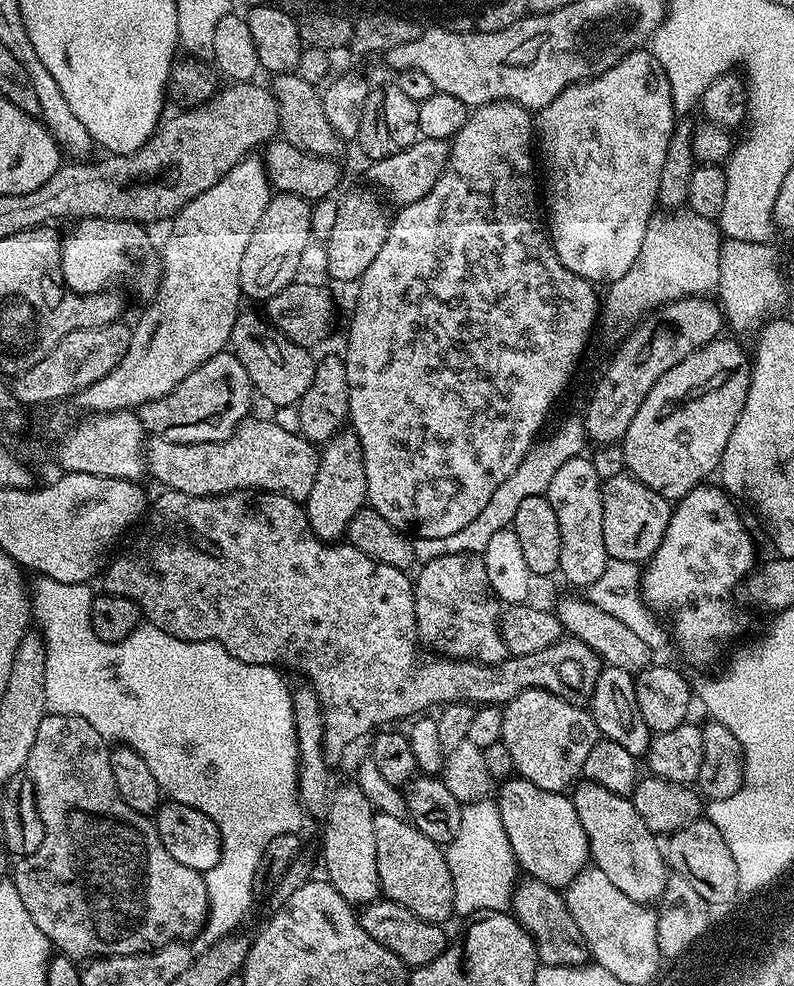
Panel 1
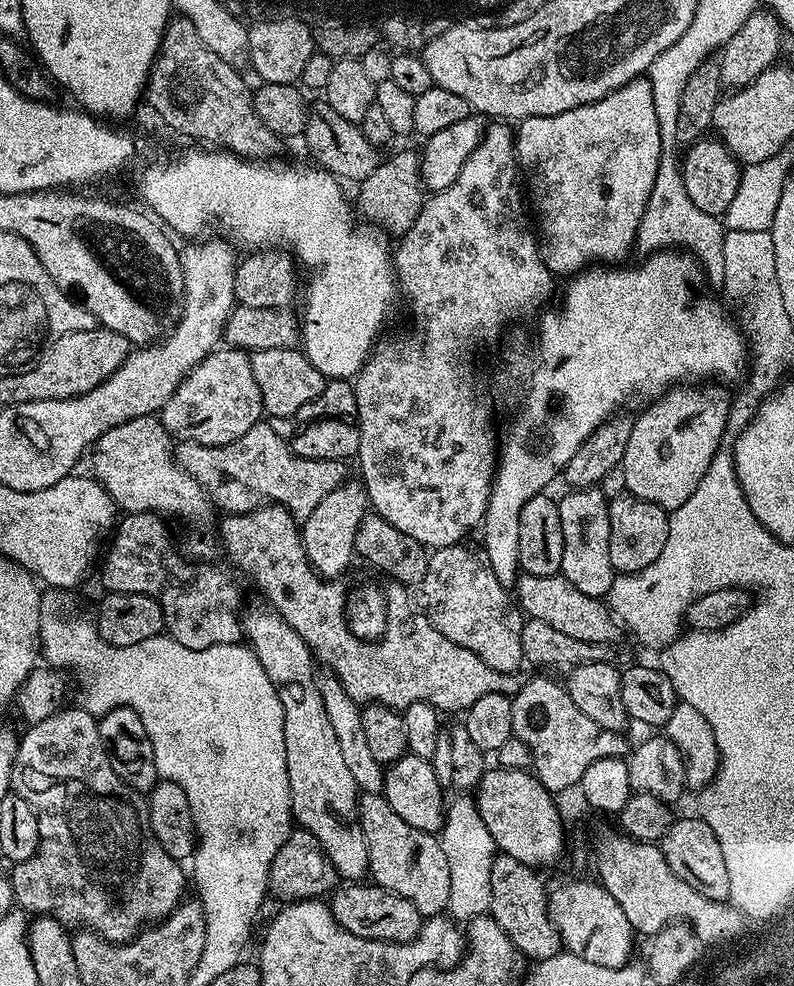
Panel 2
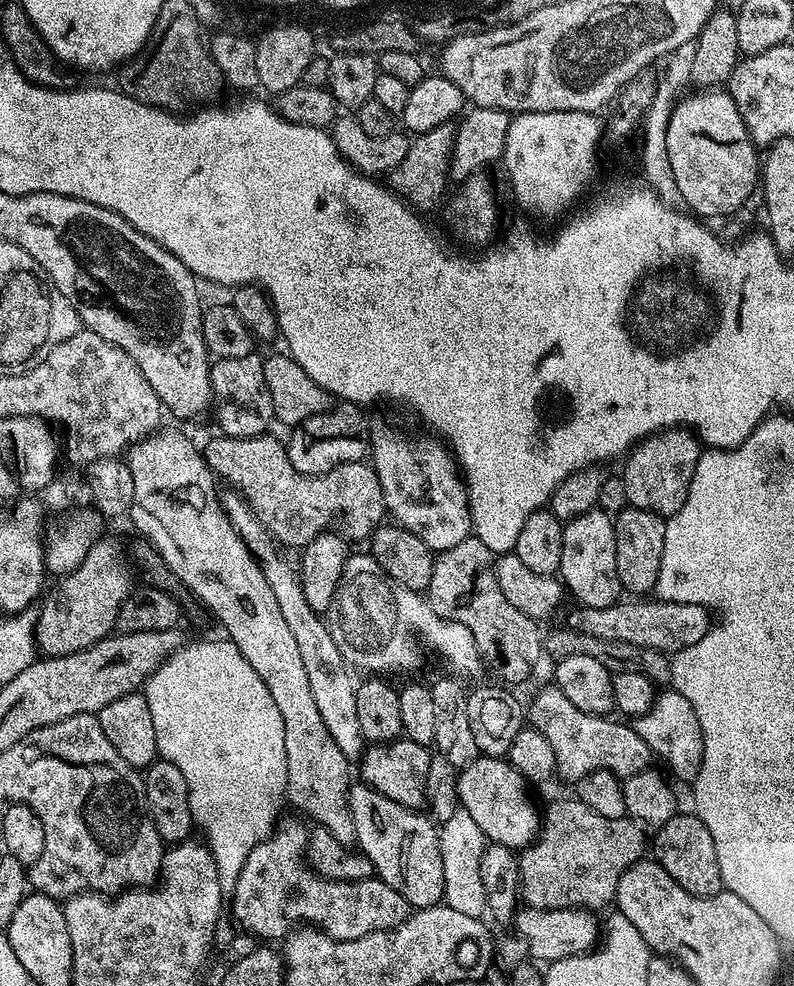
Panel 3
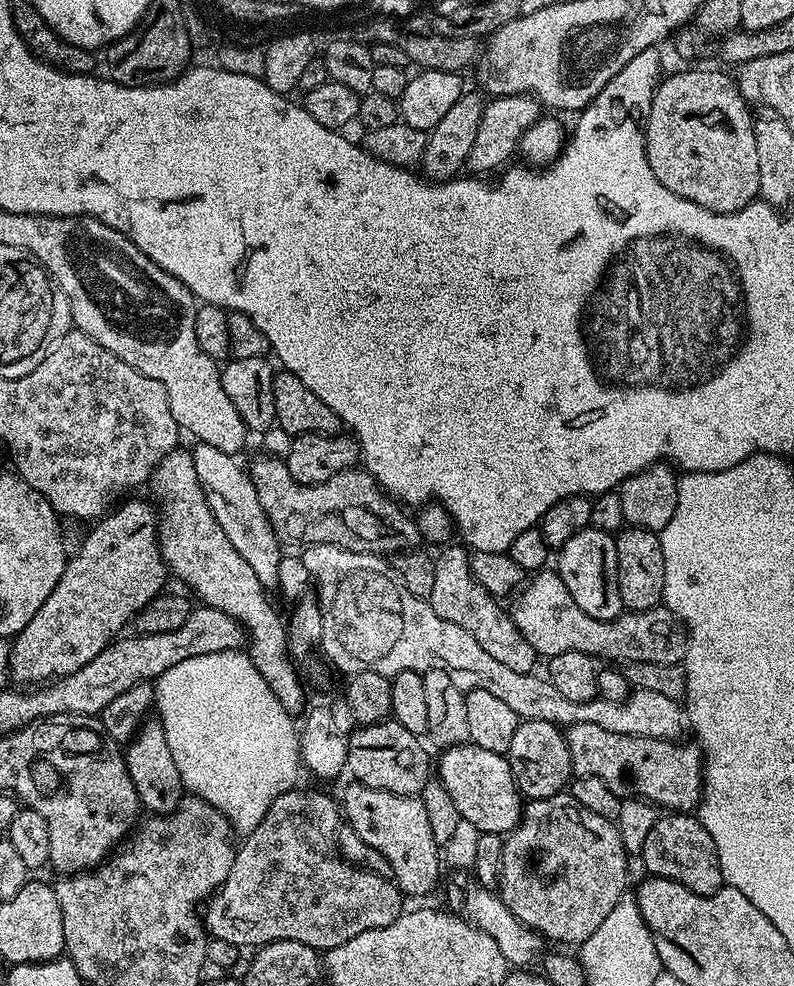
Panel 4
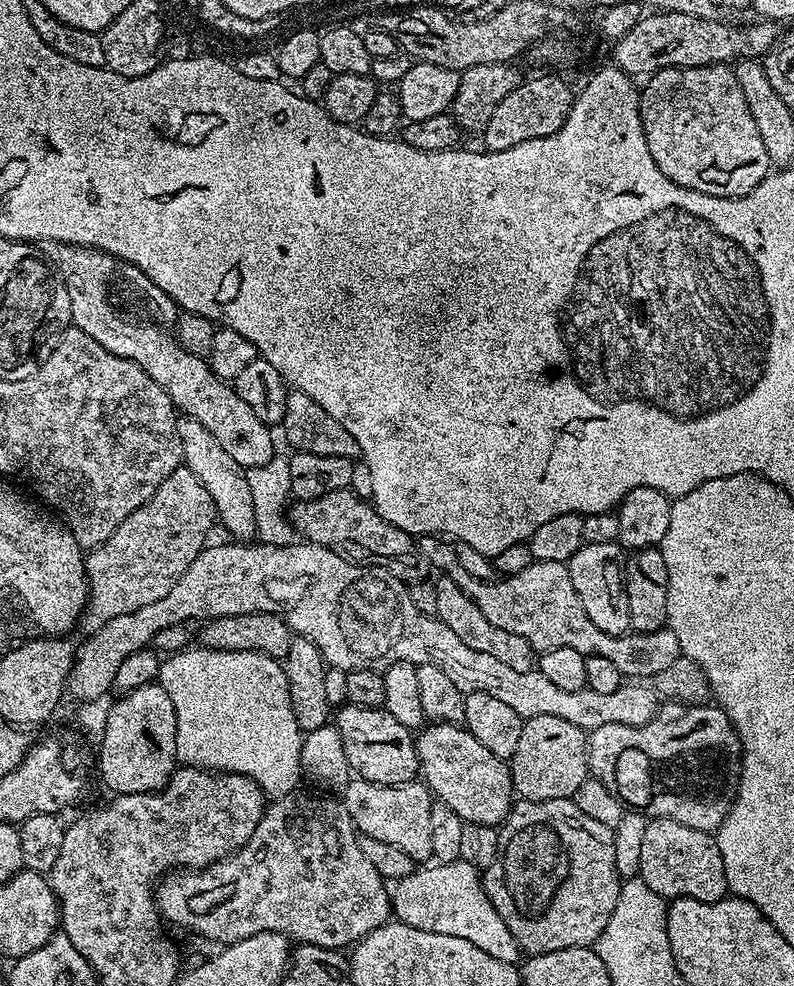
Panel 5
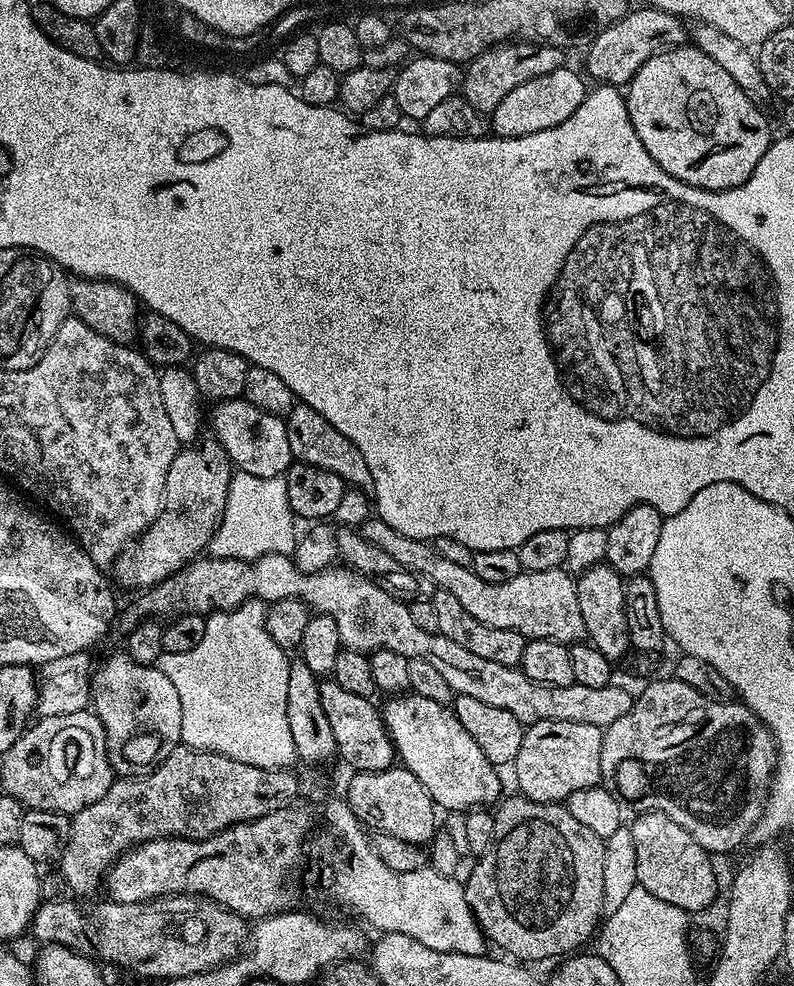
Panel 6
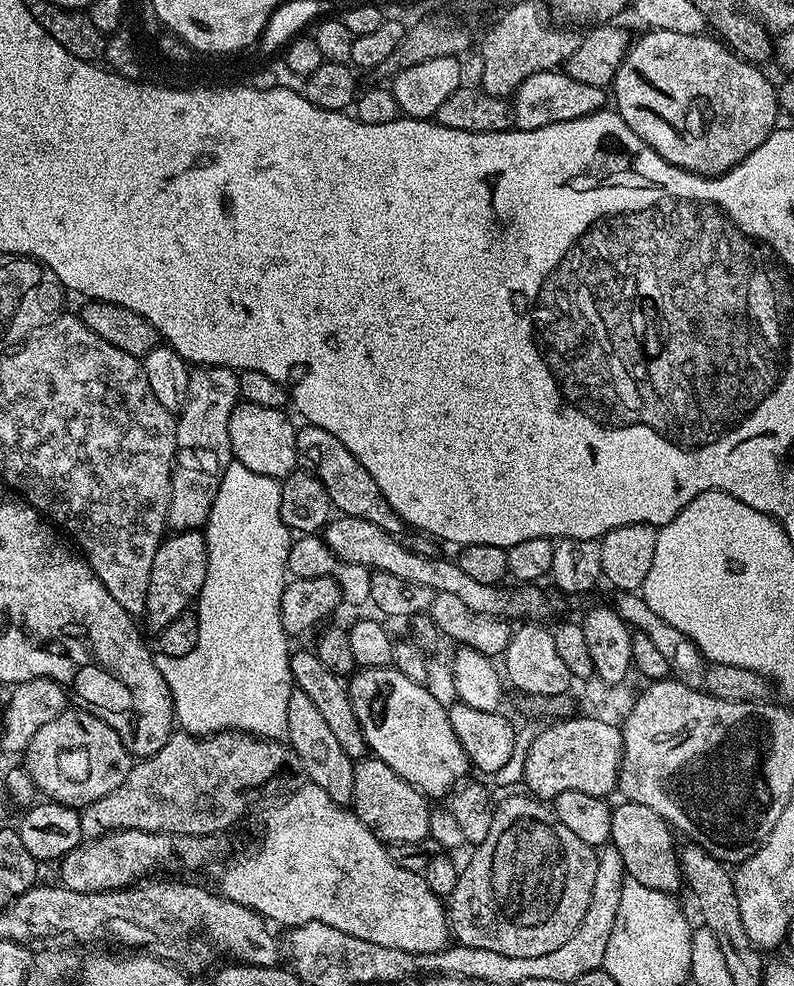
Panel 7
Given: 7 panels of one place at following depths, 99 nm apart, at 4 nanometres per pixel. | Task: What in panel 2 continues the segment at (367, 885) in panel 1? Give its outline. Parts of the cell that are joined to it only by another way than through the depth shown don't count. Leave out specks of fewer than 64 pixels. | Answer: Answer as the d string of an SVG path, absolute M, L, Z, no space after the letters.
M259 603L243 613L242 632L258 662L262 662L262 670L266 670L270 682L274 682L278 702L282 702L286 774L292 787L295 823L318 838L333 873L337 872L344 882L363 881L369 875L368 843L360 821L358 789L342 758L334 725L326 714L319 693L318 673L312 669L314 657L275 608Z

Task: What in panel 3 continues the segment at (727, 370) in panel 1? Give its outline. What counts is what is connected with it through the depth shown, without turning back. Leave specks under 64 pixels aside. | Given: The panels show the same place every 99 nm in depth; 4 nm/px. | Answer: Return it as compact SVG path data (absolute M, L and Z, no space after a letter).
M684 426L665 428L641 440L627 453L628 465L622 471L629 505L665 518L682 510L682 502L686 502L690 478L694 478L694 466L698 466L701 451L701 441Z

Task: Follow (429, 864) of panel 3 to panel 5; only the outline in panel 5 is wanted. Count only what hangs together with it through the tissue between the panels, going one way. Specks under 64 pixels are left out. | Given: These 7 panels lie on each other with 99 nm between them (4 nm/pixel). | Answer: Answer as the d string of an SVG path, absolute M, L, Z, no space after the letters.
M352 778L342 789L342 802L359 835L396 846L415 862L427 861L424 859L432 856L430 806L434 803L434 797L428 791L428 785L419 779L411 780L408 784L386 786Z

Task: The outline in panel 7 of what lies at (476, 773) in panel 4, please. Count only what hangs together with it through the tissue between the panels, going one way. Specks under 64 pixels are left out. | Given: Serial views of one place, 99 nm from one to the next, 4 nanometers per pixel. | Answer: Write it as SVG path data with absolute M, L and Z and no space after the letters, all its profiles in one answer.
M391 666L387 668L360 668L359 671L347 681L346 687L348 690L348 697L352 703L352 709L358 718L360 729L368 743L369 753L371 753L375 759L386 762L386 766L390 766L390 770L394 770L394 774L398 774L403 780L410 782L418 791L423 792L425 797L428 798L433 798L432 796L441 796L441 798L447 797L452 789L457 787L457 785L467 777L464 775L470 772L468 755L466 754L466 750L462 750L462 742L458 742L458 734L454 734L454 726L450 726L450 718L448 717L445 701L440 701L439 698L431 692L431 687L419 684L418 682L410 682L410 678L406 678L406 674L402 674L397 668Z

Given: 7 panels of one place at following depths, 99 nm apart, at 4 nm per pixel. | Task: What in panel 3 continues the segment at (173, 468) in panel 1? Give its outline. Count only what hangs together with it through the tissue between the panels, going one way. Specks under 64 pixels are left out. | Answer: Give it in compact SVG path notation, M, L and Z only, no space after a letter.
M216 434L216 437L214 437L208 445L203 445L202 451L204 453L204 461L207 462L209 470L212 471L212 475L219 478L223 483L225 480L225 482L228 483L225 485L227 485L229 489L239 492L240 495L244 497L244 501L254 510L254 514L258 514L258 518L261 522L268 527L268 531L276 537L277 541L279 541L285 549L296 548L295 550L302 550L314 538L318 538L331 528L338 530L340 535L349 542L355 542L355 540L367 541L369 537L371 537L373 530L385 523L386 509L384 506L384 499L382 498L382 486L378 486L378 474L372 469L371 463L350 462L342 466L334 466L334 470L330 470L321 476L303 476L301 472L294 470L294 466L290 466L287 447L278 443L274 437L267 434L262 436L226 436L223 434Z

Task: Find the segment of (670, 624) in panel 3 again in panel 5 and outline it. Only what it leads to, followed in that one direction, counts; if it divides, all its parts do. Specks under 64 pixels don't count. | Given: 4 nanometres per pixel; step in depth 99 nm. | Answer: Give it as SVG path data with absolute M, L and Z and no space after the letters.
M439 535L419 537L418 552L473 600L478 610L486 614L486 622L498 626L498 630L510 630L510 634L526 638L533 653L570 646L570 650L578 650L578 654L583 656L610 658L610 662L618 666L624 678L655 678L682 655L678 638L667 626L653 632L629 630L620 636L598 630L598 626L590 622L590 614L582 610L578 590L574 590L574 582L570 582L570 570L562 562L533 560L530 566L526 566L526 570L518 570L518 574L489 582L466 574L459 565L453 545Z

